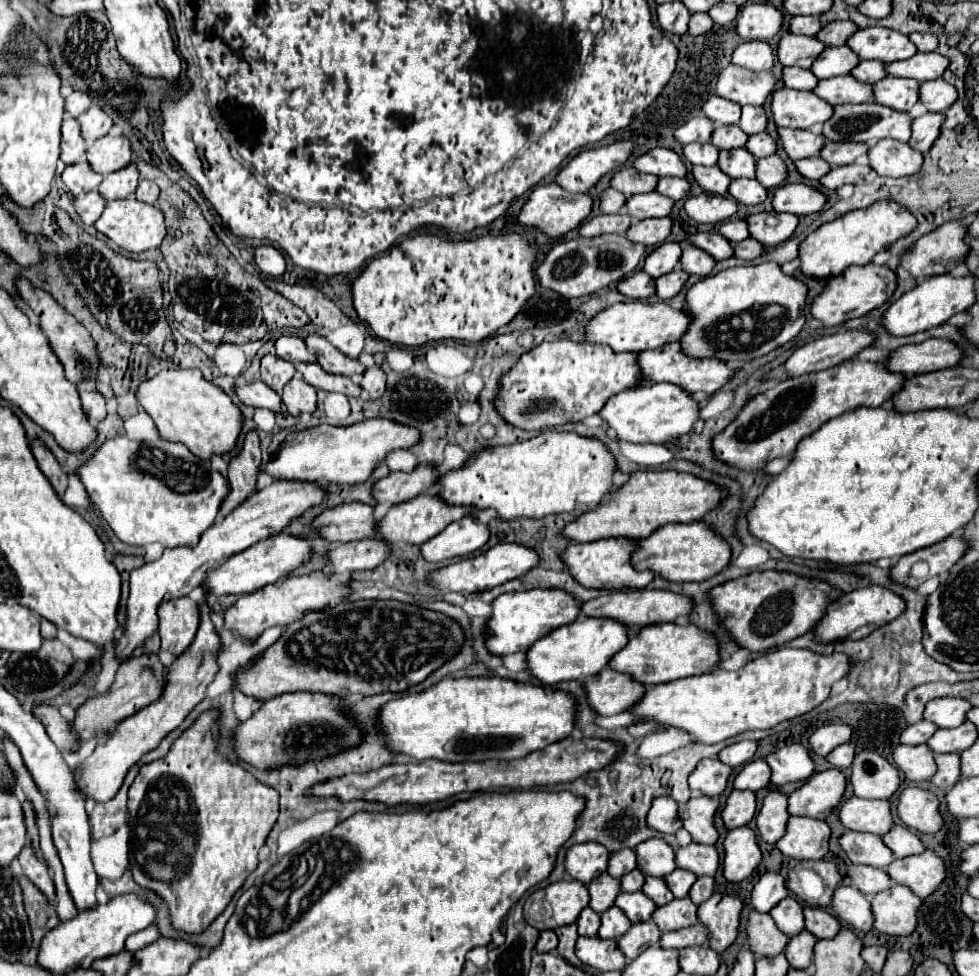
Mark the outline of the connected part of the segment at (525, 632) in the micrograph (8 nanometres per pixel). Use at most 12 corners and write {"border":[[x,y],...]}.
{"border":[[562,590],[500,594],[488,618],[486,650],[526,652],[574,622]]}

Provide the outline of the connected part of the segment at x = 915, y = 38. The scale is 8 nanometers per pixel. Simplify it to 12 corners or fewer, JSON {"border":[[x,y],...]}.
{"border":[[934,34],[908,36],[918,52],[934,52],[938,40]]}

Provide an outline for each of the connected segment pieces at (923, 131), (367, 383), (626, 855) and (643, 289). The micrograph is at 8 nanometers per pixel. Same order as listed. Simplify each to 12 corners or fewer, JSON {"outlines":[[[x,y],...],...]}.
{"outlines":[[[942,114],[912,120],[908,144],[926,154],[938,138]],[[380,366],[366,368],[360,388],[374,400],[386,390]],[[634,850],[610,856],[606,872],[612,878],[636,868]],[[644,270],[626,276],[618,292],[632,300],[654,296],[654,280]]]}

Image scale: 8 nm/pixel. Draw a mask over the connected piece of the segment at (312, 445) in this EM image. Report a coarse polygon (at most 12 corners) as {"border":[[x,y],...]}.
{"border":[[386,418],[290,432],[272,480],[366,482],[418,430]]}

